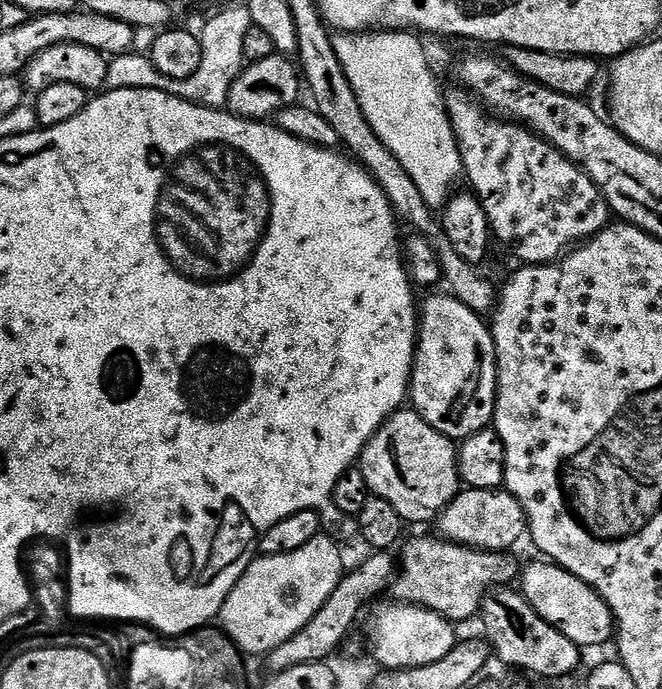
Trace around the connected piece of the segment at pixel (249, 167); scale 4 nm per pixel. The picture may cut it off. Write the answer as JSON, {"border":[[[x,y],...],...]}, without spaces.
{"border":[[[204,140],[191,147],[185,149],[181,158],[174,158],[169,161],[167,166],[167,178],[163,182],[161,190],[158,190],[153,196],[154,203],[152,211],[154,219],[150,225],[150,233],[154,241],[155,248],[158,249],[160,259],[167,269],[171,269],[174,274],[182,274],[188,276],[192,282],[197,283],[200,288],[208,290],[212,287],[219,287],[221,282],[228,279],[240,280],[246,274],[250,274],[254,265],[260,259],[259,247],[263,238],[270,232],[272,220],[270,214],[273,212],[273,198],[271,191],[266,186],[266,177],[264,177],[264,168],[260,168],[260,164],[256,164],[256,160],[252,160],[252,156],[248,156],[248,152],[244,152],[244,148],[236,148],[236,144],[228,144],[228,140]]]}

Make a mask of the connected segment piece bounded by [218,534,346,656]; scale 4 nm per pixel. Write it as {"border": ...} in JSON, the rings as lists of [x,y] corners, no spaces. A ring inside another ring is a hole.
{"border":[[[321,534],[306,542],[306,546],[301,546],[299,550],[290,550],[290,554],[257,555],[220,607],[219,627],[247,655],[264,656],[274,650],[274,646],[282,646],[282,642],[291,638],[299,628],[304,628],[306,622],[310,622],[310,618],[322,610],[326,598],[330,598],[330,594],[334,594],[339,586],[346,571],[340,548],[341,545],[331,536]]]}

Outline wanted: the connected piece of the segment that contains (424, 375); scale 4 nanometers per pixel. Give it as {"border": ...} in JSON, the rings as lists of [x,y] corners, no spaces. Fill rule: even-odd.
{"border":[[[443,294],[444,296],[428,296],[418,308],[418,339],[416,341],[416,357],[412,359],[412,383],[410,385],[410,404],[421,418],[430,426],[434,426],[434,430],[438,430],[444,436],[448,436],[453,442],[463,442],[468,437],[487,429],[493,423],[496,415],[496,347],[494,346],[494,338],[492,337],[492,329],[487,323],[482,321],[481,313],[470,310],[470,306],[466,306],[462,302],[458,302],[458,298],[451,294]]]}

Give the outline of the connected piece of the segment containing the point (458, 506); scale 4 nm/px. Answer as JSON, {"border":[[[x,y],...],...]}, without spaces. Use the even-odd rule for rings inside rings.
{"border":[[[465,487],[452,499],[434,524],[435,531],[452,544],[465,544],[483,552],[507,553],[520,539],[525,539],[528,519],[516,498],[497,488],[474,489]]]}

